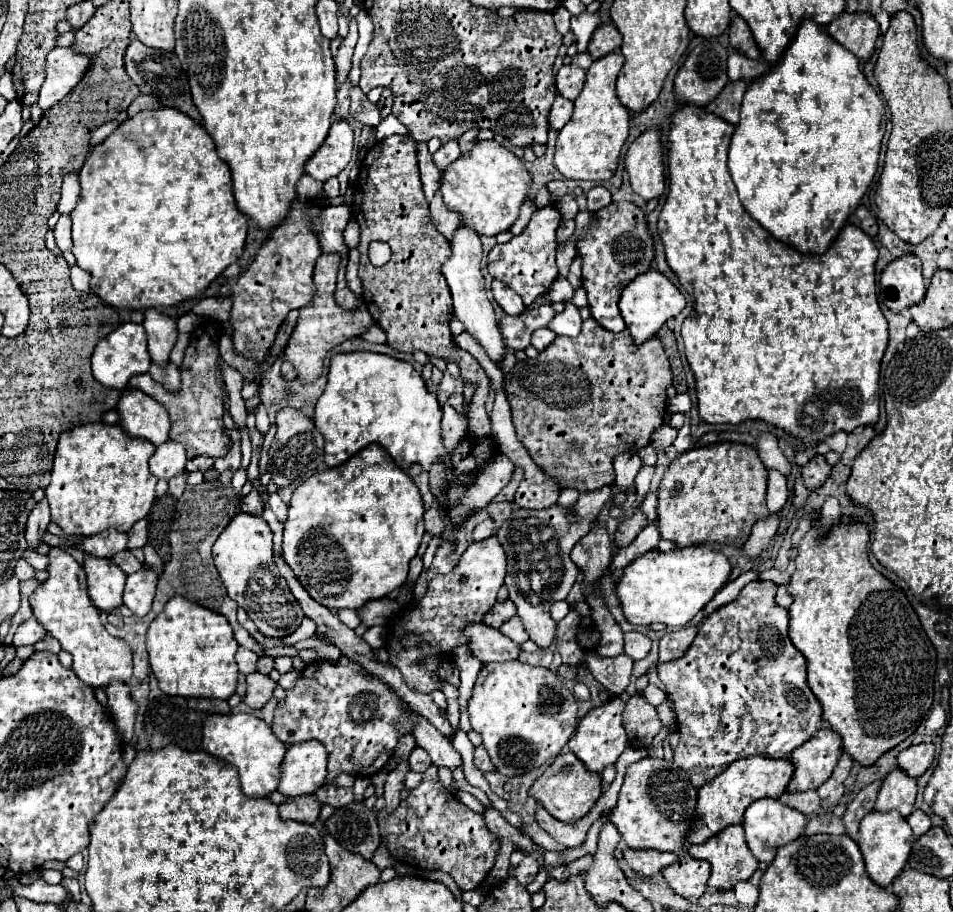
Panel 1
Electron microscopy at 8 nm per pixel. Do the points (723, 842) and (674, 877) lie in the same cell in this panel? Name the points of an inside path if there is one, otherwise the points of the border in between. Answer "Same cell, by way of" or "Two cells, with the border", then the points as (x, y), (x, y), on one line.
Two cells, with the border (685, 852), (694, 857), (694, 859), (701, 859), (710, 863), (711, 875), (708, 879), (707, 886)

